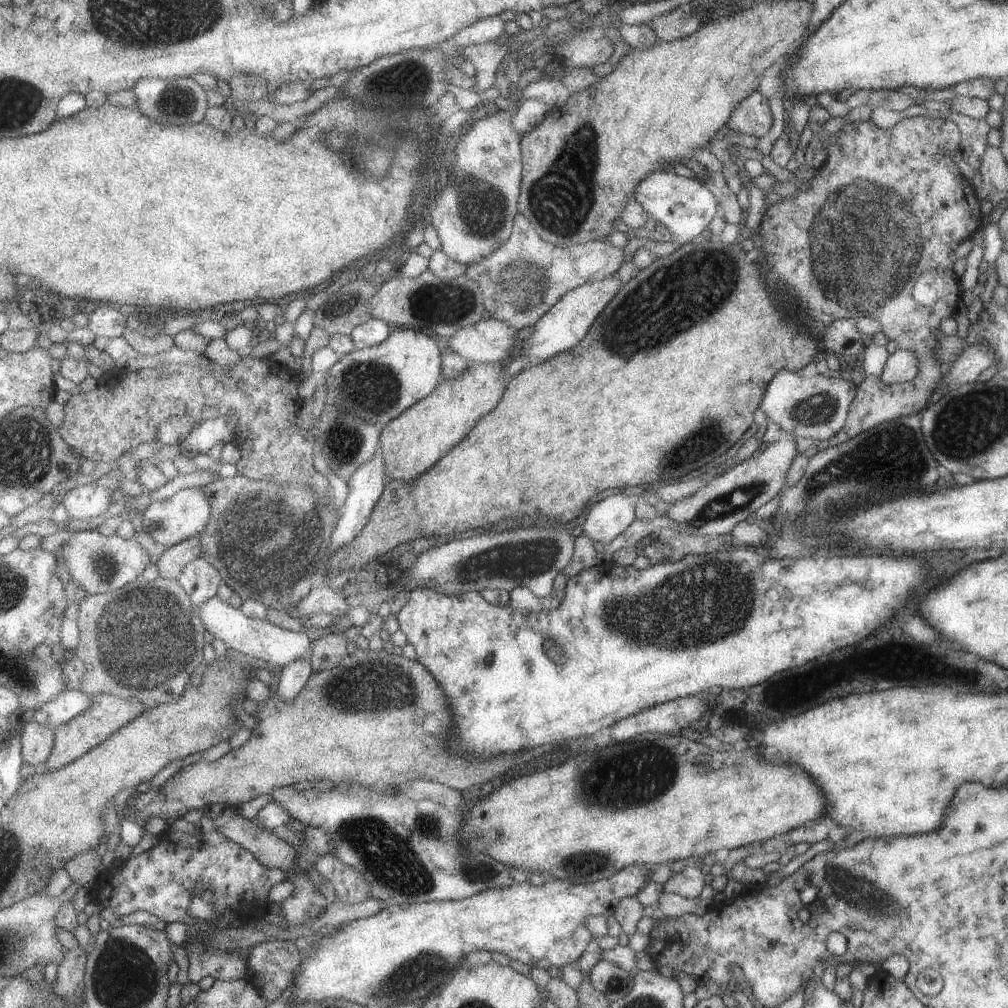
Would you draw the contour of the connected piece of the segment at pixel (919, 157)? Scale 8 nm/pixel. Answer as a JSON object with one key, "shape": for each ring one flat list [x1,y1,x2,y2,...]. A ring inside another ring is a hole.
{"shape":[[917,115,903,119,890,129,879,128,871,121,853,122,846,124,836,136,837,140,826,149,825,164,817,170,816,178,808,181,812,183,811,189,796,192,794,198,785,198,783,202,770,205,764,214,758,231,758,242,763,248,760,262,769,285,776,287,779,294,796,294,802,300,802,308,807,308,806,312,817,322,830,325,839,319,876,317,882,324,882,332,898,344,898,349,914,351,918,373,912,381,894,385,868,375,857,386,856,397,841,432,825,440,796,440,798,453,808,459,877,425,927,408,945,373,944,363,936,356,937,342,934,338,943,319,956,315,964,292,953,270,957,260,955,251,963,241,972,239,984,224,977,192,952,159,953,152,961,149,961,133,949,119],[930,262,934,262,934,278,942,282,942,286,936,304,924,307,912,297,912,286,918,276,928,270]]}

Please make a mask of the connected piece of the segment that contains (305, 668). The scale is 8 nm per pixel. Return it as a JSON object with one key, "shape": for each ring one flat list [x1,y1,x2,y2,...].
{"shape":[[302,658,297,662,291,663,282,670,281,684,277,694,282,701,294,703,298,696,309,686,312,676,316,673,313,662]]}

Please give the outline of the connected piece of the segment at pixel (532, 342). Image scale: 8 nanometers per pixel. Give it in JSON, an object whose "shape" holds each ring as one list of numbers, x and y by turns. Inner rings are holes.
{"shape":[[617,274,598,283,589,283,571,291,536,324,535,331,529,339,525,340,516,359,525,356,529,359,528,368,538,367,582,344,596,323,598,316,605,311,605,308,613,301,614,296,617,296,617,293,621,291,623,284,616,277]]}

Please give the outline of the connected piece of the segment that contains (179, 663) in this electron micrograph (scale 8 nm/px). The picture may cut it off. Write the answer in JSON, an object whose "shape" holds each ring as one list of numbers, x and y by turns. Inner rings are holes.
{"shape":[[161,577,152,582,144,578,138,578,137,582,131,583,129,586,114,593,103,593,102,595,88,594,80,603,80,606,81,610,78,622,81,629,81,636,80,644,77,648,78,656,74,661,63,664,69,680,70,690,77,689,78,691,85,691,92,696,108,694,127,700,137,699,138,701,144,702,144,705,147,705,147,708,150,709,163,703,179,700,187,692,188,688,190,688,192,678,204,667,204,648,206,648,207,645,204,634,206,634,207,627,202,616,193,606,193,602,189,598,189,593,184,589,184,586,182,586,179,580]]}

